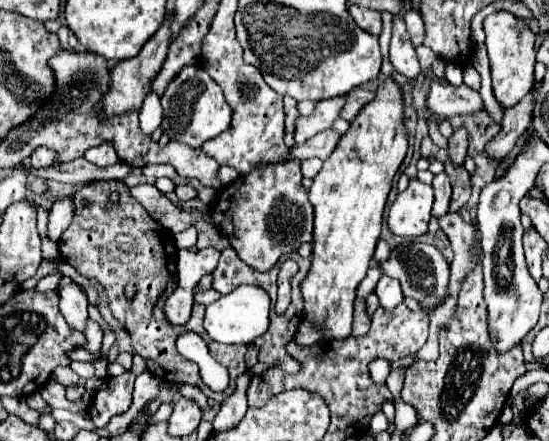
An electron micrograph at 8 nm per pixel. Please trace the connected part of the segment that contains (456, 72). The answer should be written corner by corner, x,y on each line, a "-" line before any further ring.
446,62
446,80
452,86
460,86
462,84
462,68

